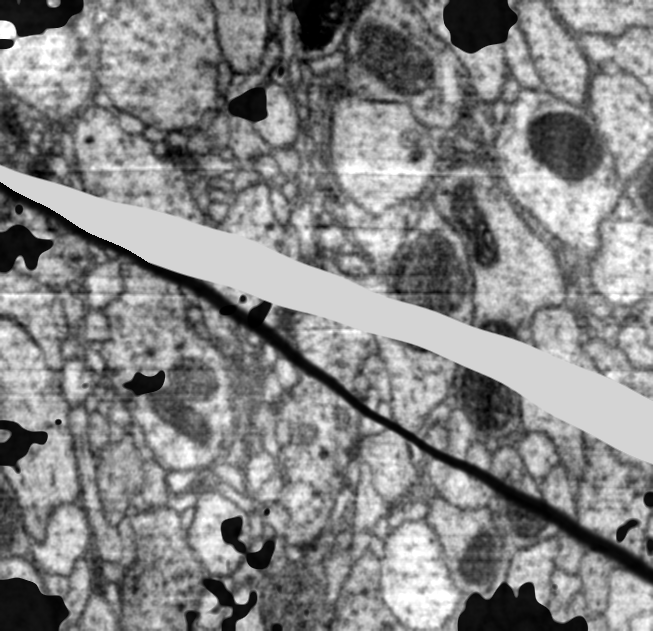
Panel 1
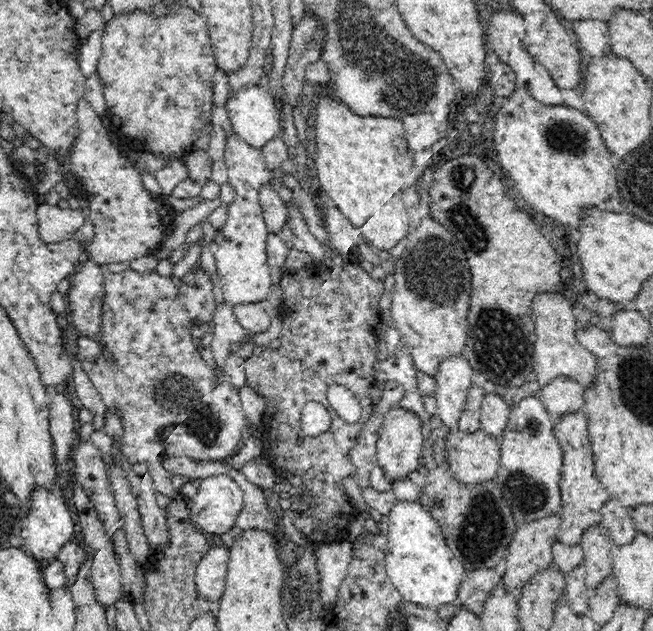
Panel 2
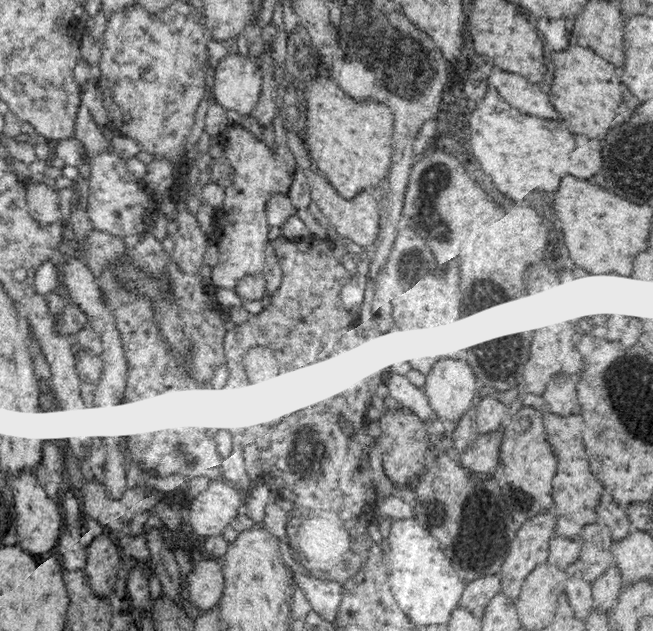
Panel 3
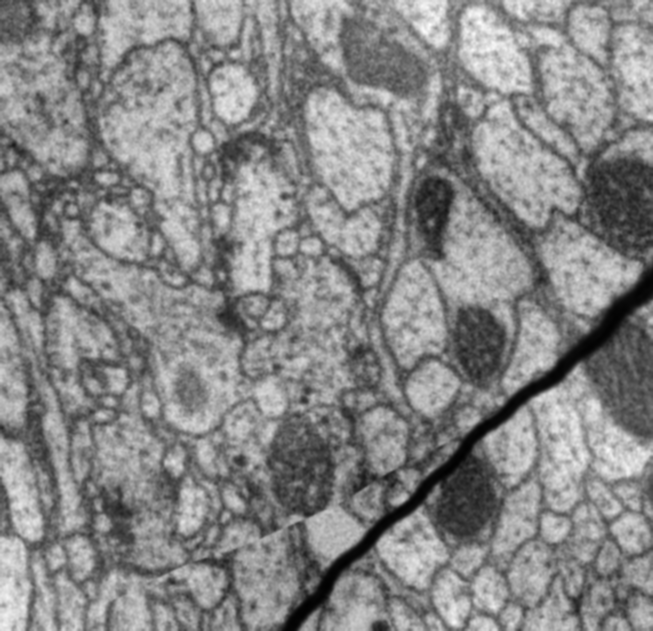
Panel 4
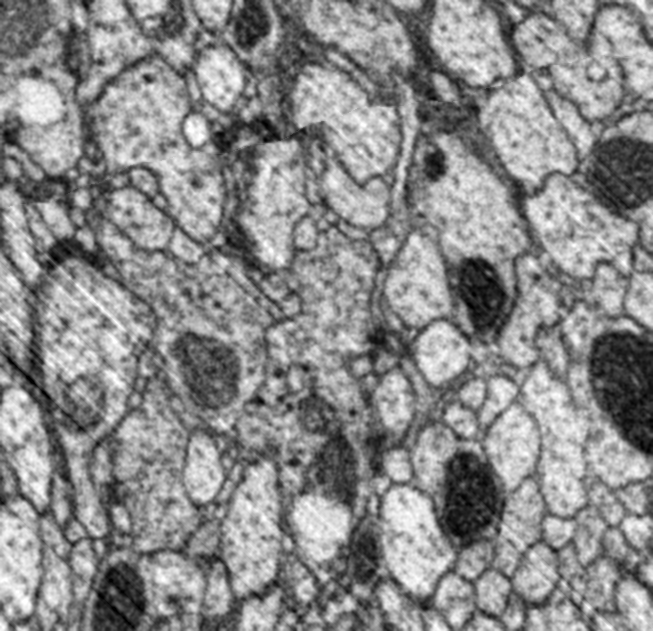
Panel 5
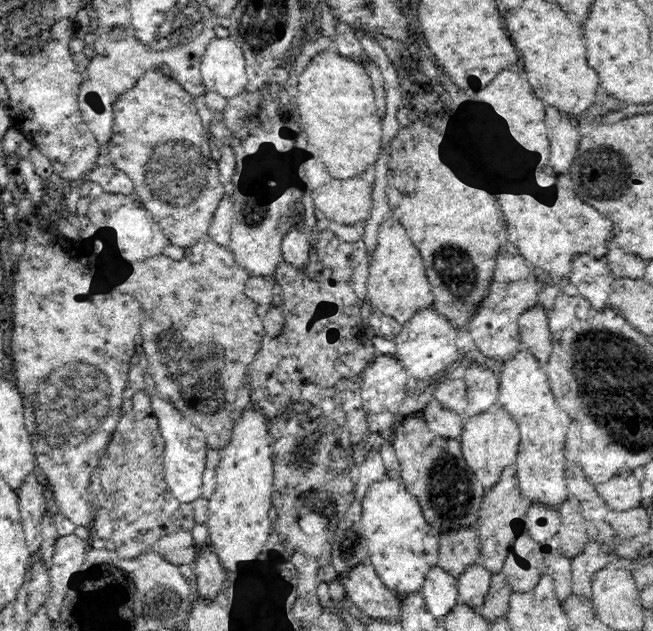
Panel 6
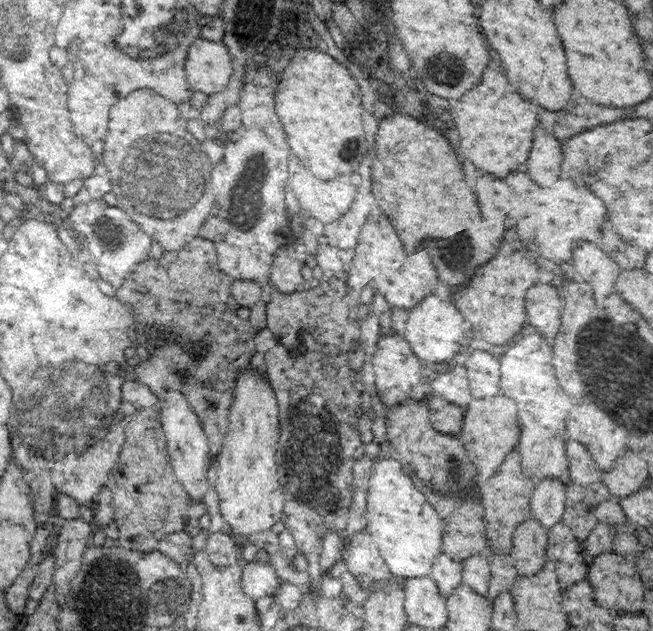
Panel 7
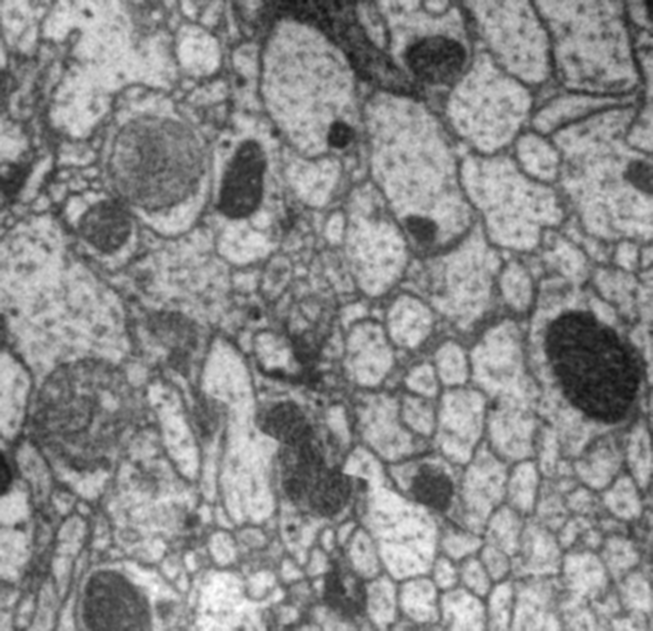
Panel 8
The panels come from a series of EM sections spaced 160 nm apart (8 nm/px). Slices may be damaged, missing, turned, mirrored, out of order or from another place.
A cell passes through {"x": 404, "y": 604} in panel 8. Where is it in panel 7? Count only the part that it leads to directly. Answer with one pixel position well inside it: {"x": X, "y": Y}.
{"x": 426, "y": 606}

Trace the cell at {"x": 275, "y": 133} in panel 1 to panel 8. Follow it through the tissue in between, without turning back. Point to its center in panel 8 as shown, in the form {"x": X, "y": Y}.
{"x": 197, "y": 50}

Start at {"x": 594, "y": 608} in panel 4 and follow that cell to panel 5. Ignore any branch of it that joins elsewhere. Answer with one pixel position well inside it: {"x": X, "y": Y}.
{"x": 602, "y": 577}

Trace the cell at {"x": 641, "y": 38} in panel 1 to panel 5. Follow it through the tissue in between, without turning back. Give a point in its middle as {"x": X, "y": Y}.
{"x": 574, "y": 5}

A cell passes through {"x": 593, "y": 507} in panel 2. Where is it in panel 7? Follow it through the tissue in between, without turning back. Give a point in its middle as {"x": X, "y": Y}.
{"x": 527, "y": 375}

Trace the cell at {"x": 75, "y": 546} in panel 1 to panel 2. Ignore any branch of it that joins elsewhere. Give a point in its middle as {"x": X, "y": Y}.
{"x": 48, "y": 525}

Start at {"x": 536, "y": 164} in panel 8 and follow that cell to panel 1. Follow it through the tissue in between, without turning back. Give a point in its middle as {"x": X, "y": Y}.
{"x": 522, "y": 68}

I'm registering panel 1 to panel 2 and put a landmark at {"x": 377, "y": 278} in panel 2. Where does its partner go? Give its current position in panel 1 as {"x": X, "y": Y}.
{"x": 370, "y": 282}

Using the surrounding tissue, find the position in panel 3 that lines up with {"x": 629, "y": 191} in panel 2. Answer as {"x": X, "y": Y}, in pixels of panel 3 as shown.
{"x": 627, "y": 176}

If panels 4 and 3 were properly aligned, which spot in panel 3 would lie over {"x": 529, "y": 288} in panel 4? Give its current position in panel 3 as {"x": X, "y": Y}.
{"x": 531, "y": 237}

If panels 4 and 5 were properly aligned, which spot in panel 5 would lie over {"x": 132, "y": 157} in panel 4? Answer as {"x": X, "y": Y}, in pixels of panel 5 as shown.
{"x": 127, "y": 148}

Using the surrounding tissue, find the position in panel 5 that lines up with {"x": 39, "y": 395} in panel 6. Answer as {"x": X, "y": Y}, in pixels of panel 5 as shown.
{"x": 52, "y": 392}

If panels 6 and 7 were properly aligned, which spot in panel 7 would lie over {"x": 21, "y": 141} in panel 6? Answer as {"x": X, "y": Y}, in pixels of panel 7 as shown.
{"x": 11, "y": 146}

